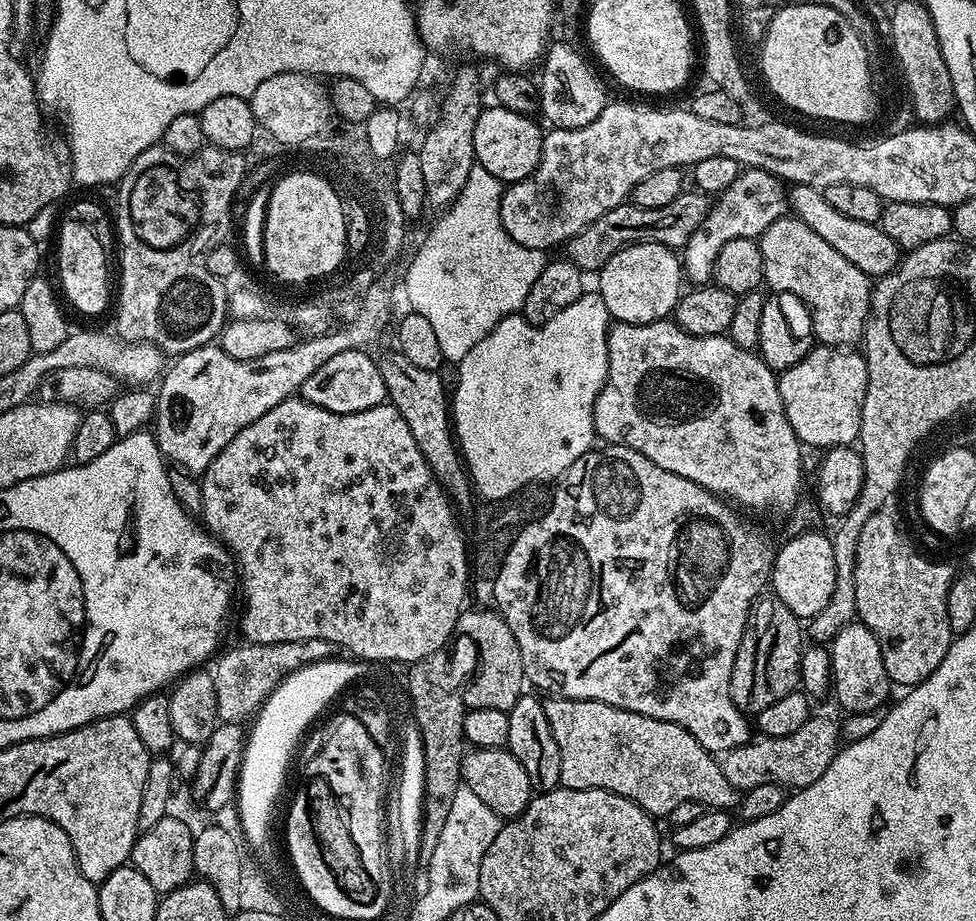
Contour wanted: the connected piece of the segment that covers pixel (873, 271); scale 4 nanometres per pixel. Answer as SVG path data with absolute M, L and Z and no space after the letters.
M794 184L791 185L787 198L791 215L806 226L810 226L810 230L814 230L814 234L818 234L818 238L822 238L822 242L826 242L831 251L838 253L846 262L850 262L865 277L879 278L900 263L902 249L879 226L846 218L846 214L838 214L838 210L834 210L834 206L826 202L821 189L805 184Z

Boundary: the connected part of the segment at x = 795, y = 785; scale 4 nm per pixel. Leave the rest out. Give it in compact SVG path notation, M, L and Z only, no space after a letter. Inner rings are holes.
M816 714L789 737L764 736L757 739L732 748L723 755L722 767L726 782L730 782L730 786L738 790L763 784L783 784L785 789L799 790L822 778L822 774L842 747L842 728L839 723L835 724L834 721Z

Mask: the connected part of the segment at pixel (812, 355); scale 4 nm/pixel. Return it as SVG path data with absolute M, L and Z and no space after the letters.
M816 346L794 366L779 373L782 406L790 426L809 449L842 448L859 441L862 402L866 398L868 367L859 351L844 346Z

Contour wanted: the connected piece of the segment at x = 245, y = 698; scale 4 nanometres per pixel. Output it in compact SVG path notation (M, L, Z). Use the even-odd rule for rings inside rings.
M310 638L309 640L303 640L302 642L274 642L273 644L250 644L247 642L241 643L241 648L232 648L229 652L223 651L214 662L216 668L211 669L212 677L214 678L214 694L218 694L218 714L220 719L226 723L241 723L246 721L247 716L249 718L255 717L259 713L260 709L264 707L264 703L272 696L272 691L277 688L280 683L287 678L290 674L294 674L299 668L304 668L307 664L317 664L323 660L333 659L337 655L338 649L336 645L326 642L322 638Z

